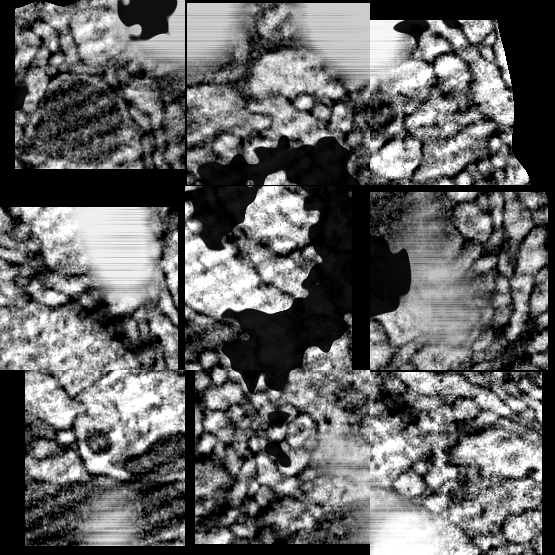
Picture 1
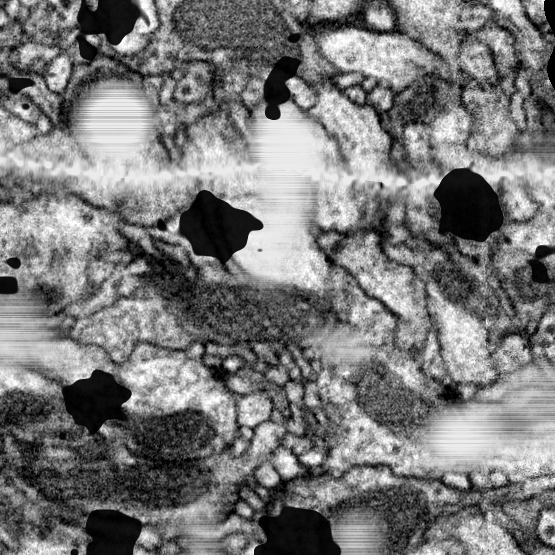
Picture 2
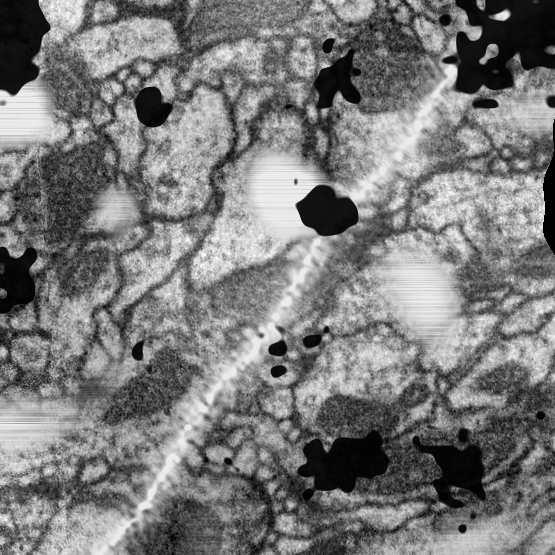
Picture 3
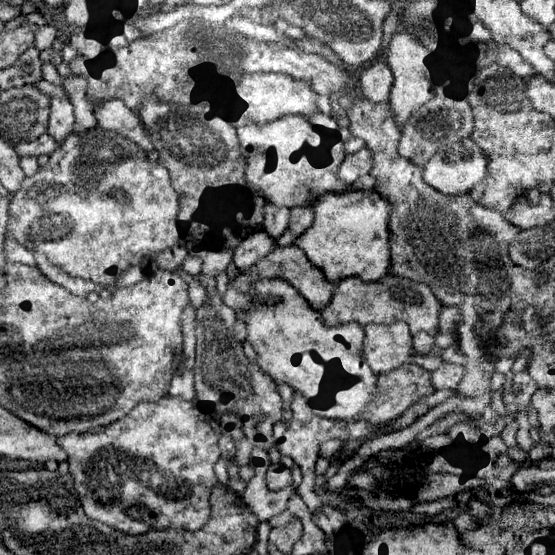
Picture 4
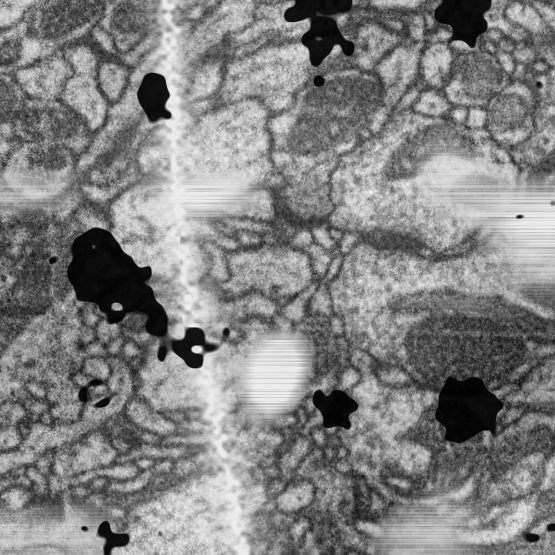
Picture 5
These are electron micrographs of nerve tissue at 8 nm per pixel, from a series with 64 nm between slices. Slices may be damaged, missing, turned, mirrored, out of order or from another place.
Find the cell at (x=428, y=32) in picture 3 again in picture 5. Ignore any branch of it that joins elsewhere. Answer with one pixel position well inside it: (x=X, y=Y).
(x=436, y=61)

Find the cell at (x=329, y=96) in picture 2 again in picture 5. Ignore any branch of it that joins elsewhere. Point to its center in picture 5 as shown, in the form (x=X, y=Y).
(x=228, y=154)

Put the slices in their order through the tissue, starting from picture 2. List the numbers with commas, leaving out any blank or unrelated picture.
2, 3, 1, 4, 5

